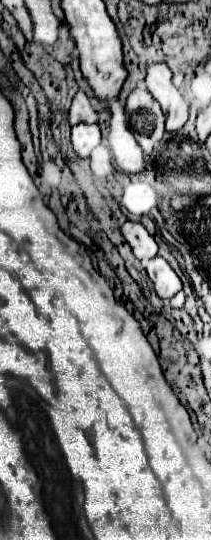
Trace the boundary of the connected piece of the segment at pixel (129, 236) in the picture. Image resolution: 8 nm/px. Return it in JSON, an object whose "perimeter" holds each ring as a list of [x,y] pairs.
{"perimeter":[[[124,222],[120,232],[122,232],[124,240],[132,246],[132,252],[138,260],[146,262],[158,254],[158,244],[154,242],[154,238],[146,232],[146,228],[142,224]]]}

